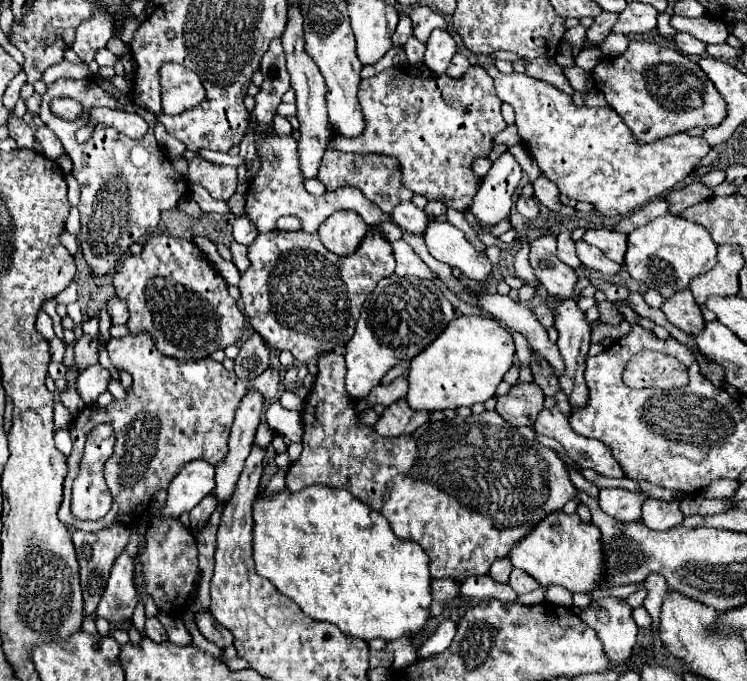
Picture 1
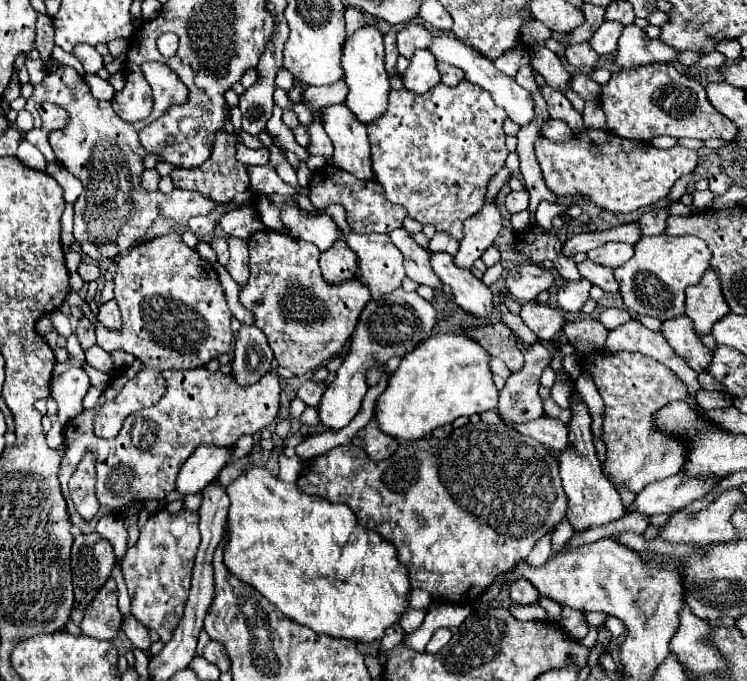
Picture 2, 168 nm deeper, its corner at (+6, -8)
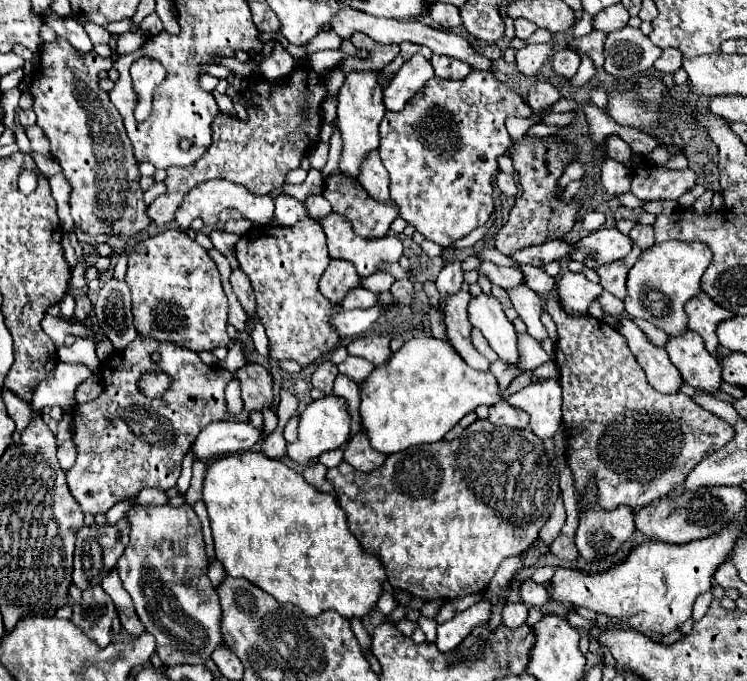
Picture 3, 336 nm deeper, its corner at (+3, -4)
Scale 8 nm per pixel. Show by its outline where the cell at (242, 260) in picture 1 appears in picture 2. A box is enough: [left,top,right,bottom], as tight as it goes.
[210,236,230,266]

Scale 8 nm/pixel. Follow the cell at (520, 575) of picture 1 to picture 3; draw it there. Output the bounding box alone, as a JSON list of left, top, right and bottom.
[519,580,549,606]

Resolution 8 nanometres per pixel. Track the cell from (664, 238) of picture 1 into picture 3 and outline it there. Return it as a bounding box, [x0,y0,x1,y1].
[625,242,713,336]

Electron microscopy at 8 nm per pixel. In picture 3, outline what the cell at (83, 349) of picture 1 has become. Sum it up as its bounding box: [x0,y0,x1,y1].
[75,296,91,324]

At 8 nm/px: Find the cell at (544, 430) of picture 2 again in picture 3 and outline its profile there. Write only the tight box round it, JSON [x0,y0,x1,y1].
[489,402,529,428]

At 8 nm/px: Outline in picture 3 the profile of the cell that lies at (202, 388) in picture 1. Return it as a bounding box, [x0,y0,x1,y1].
[65,338,273,514]

